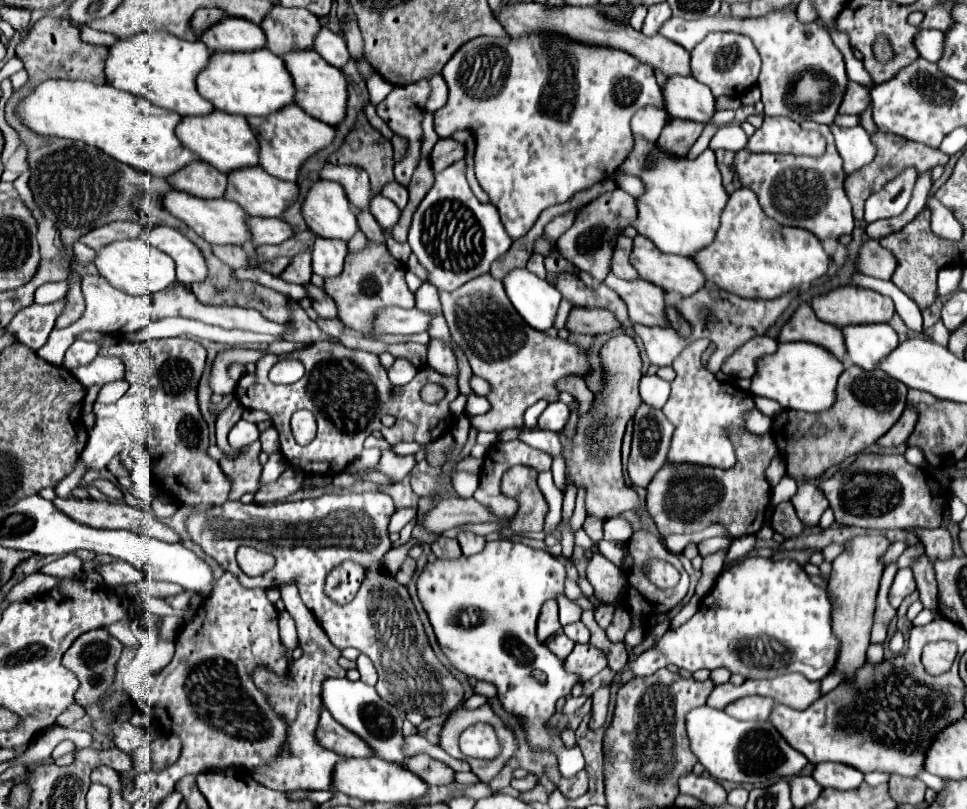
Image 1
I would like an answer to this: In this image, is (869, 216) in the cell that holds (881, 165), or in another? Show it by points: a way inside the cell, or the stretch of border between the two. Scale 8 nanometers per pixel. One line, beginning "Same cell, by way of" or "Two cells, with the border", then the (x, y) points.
Two cells, with the border (863, 219), (866, 200), (872, 194), (879, 192), (888, 182), (891, 182), (904, 170), (913, 169), (919, 176)

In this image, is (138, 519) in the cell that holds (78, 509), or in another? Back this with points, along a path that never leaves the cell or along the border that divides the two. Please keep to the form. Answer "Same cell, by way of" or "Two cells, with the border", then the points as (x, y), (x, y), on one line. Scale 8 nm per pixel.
Same cell, by way of (117, 516), (125, 521)

